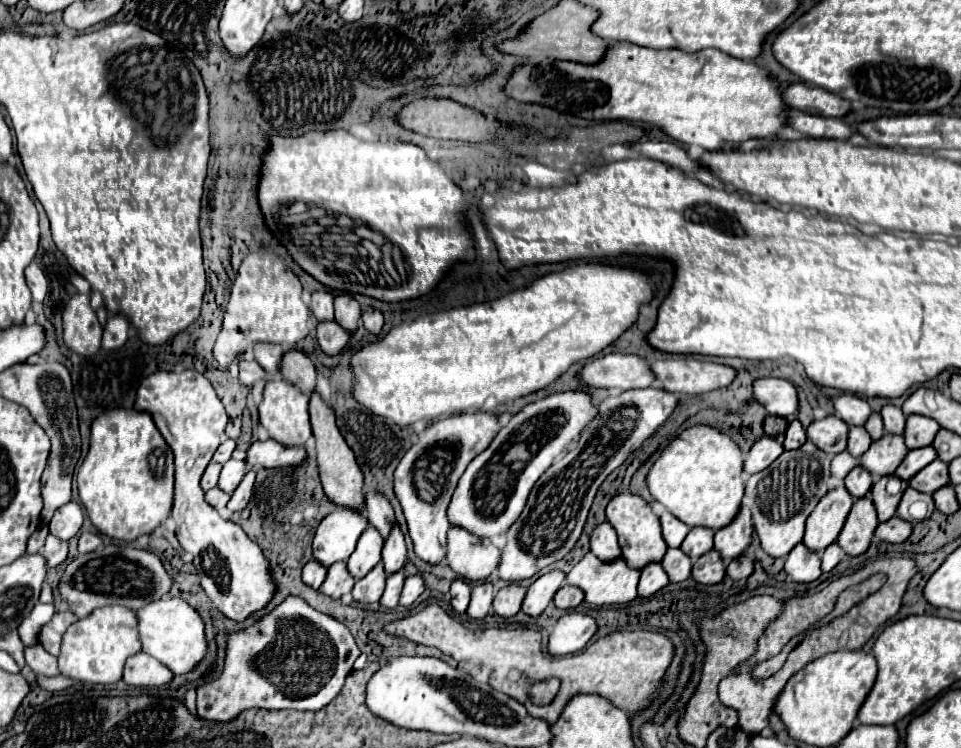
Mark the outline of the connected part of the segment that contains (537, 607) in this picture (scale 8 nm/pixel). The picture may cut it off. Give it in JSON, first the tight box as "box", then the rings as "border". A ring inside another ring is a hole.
{"box":[523,569,565,617],"border":[[[553,569],[545,575],[541,575],[537,581],[533,581],[533,585],[527,589],[525,601],[523,601],[523,611],[531,617],[537,617],[543,613],[543,609],[549,605],[549,601],[555,597],[555,593],[559,591],[559,587],[565,581],[565,573],[559,569]]]}

